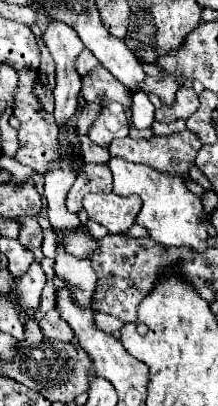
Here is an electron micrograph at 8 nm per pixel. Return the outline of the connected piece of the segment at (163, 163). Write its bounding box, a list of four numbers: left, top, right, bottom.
[109,130,201,176]

